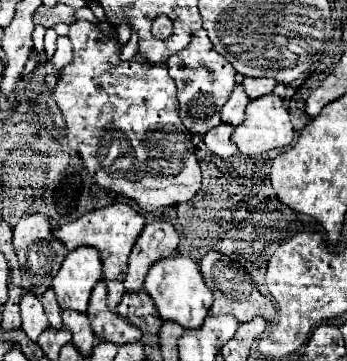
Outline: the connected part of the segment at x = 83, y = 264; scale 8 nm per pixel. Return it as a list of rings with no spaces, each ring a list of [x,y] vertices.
[[[77,248],[69,252],[53,278],[53,290],[61,310],[85,312],[91,290],[101,278],[101,260],[95,248]]]

